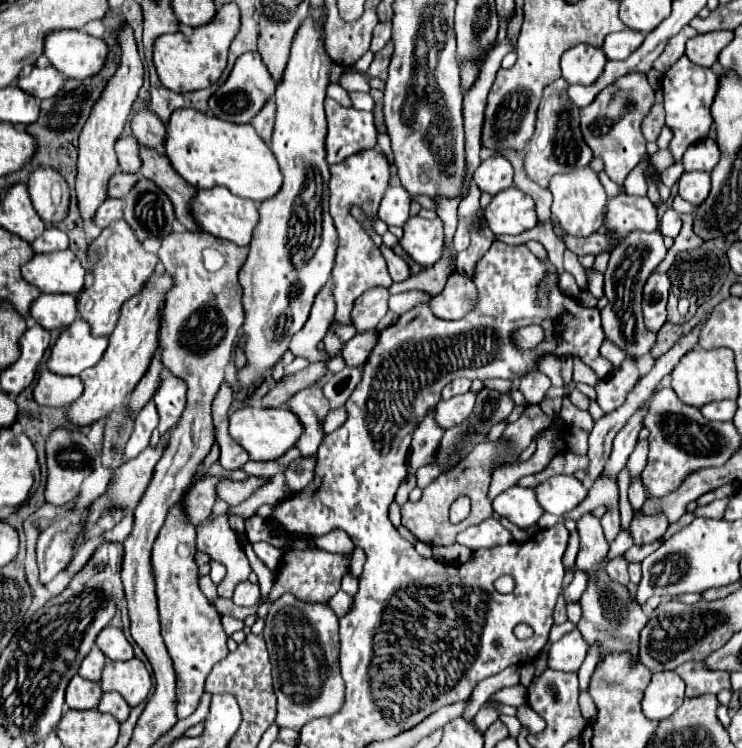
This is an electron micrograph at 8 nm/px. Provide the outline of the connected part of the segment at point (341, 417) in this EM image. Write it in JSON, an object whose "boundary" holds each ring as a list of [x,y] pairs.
{"boundary":[[[340,406],[340,408],[336,408],[336,410],[330,410],[330,412],[328,412],[328,428],[324,428],[324,432],[326,432],[326,434],[334,432],[336,428],[342,426],[342,422],[346,422],[346,408]]]}

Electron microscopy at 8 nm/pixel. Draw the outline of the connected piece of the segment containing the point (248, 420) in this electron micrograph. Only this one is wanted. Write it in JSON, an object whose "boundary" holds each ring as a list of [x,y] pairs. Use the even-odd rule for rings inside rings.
{"boundary":[[[250,404],[230,416],[230,436],[250,454],[252,460],[278,460],[298,442],[302,432],[302,422],[286,406],[264,408],[260,404]]]}

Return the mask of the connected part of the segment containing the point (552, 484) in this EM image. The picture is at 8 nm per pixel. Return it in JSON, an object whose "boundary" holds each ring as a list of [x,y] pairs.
{"boundary":[[[552,476],[536,488],[536,496],[540,506],[556,516],[564,516],[574,510],[584,498],[588,490],[574,476]]]}

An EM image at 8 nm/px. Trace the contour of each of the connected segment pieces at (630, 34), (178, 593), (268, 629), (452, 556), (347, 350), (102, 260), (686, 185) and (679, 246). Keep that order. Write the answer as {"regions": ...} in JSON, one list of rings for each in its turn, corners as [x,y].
{"regions":[[[[622,30],[622,32],[612,32],[604,40],[604,52],[610,60],[624,60],[628,58],[640,44],[644,42],[644,36],[636,30]]],[[[182,498],[168,512],[162,530],[152,548],[152,566],[156,576],[156,596],[162,620],[162,638],[176,670],[176,710],[178,718],[188,718],[200,702],[204,682],[216,662],[226,658],[226,632],[220,622],[216,608],[204,598],[198,588],[198,566],[194,564],[196,554],[196,528],[186,520],[182,510]]],[[[282,594],[268,610],[262,636],[266,640],[268,654],[272,660],[274,692],[278,698],[276,724],[280,728],[300,730],[312,718],[336,714],[344,702],[344,682],[342,682],[340,666],[338,666],[338,654],[340,654],[338,616],[330,610],[330,606],[328,604],[310,604],[310,602],[298,600],[294,594]]],[[[455,543],[450,548],[434,548],[434,556],[442,558],[442,562],[466,563],[470,559],[471,550],[465,546]]],[[[368,330],[368,332],[356,334],[352,340],[348,340],[344,344],[344,350],[342,350],[342,356],[344,356],[346,364],[348,366],[356,366],[356,364],[366,362],[366,356],[374,348],[376,338],[378,338],[378,332],[376,330]]],[[[118,220],[112,226],[104,228],[102,234],[90,244],[90,252],[98,260],[92,272],[94,286],[80,292],[78,310],[80,316],[90,324],[94,336],[110,336],[118,320],[118,310],[128,298],[136,296],[142,290],[144,282],[152,276],[158,264],[158,256],[142,248],[140,240],[124,220]]],[[[684,172],[678,180],[678,192],[684,200],[694,206],[702,204],[710,192],[710,174],[708,172]]],[[[682,214],[682,230],[680,234],[674,238],[674,246],[668,250],[664,260],[658,265],[653,273],[666,273],[669,268],[674,264],[674,260],[678,258],[678,254],[682,252],[690,252],[694,248],[700,248],[704,244],[702,238],[694,236],[694,230],[692,230],[692,214]]]]}

